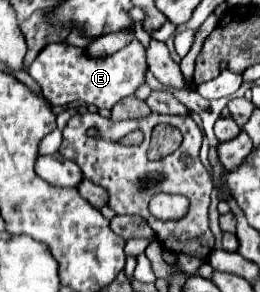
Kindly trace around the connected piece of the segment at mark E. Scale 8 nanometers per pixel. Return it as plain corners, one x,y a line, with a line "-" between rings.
132,40
126,48
106,58
88,58
82,48
48,44
32,62
28,74
40,84
42,94
50,100
52,106
84,102
96,108
112,108
116,102
132,96
134,90
144,84
146,70
148,68
144,60
144,46
138,40

